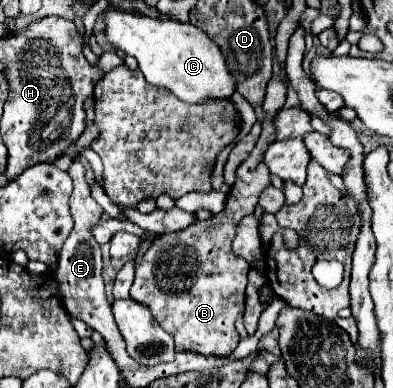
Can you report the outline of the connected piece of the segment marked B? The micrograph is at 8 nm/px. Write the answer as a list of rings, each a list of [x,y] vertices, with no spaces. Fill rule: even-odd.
[[[272,76],[266,88],[264,98],[264,122],[262,122],[262,134],[256,142],[254,152],[238,166],[236,170],[236,182],[228,192],[226,206],[220,214],[214,214],[208,222],[196,222],[180,232],[164,234],[154,240],[154,244],[148,248],[146,256],[136,264],[136,278],[130,288],[132,300],[148,306],[156,320],[164,326],[166,332],[174,336],[176,352],[198,352],[204,356],[226,356],[238,346],[238,332],[236,332],[236,320],[244,316],[244,288],[246,288],[246,274],[250,270],[250,264],[242,258],[230,252],[224,246],[232,246],[232,240],[236,236],[236,228],[244,216],[254,214],[254,208],[260,200],[260,194],[264,188],[270,186],[270,172],[262,162],[264,148],[276,140],[274,128],[272,128],[272,116],[280,112],[286,100],[286,84],[280,76]],[[166,246],[186,246],[182,252],[178,252],[174,258],[166,264]]]

